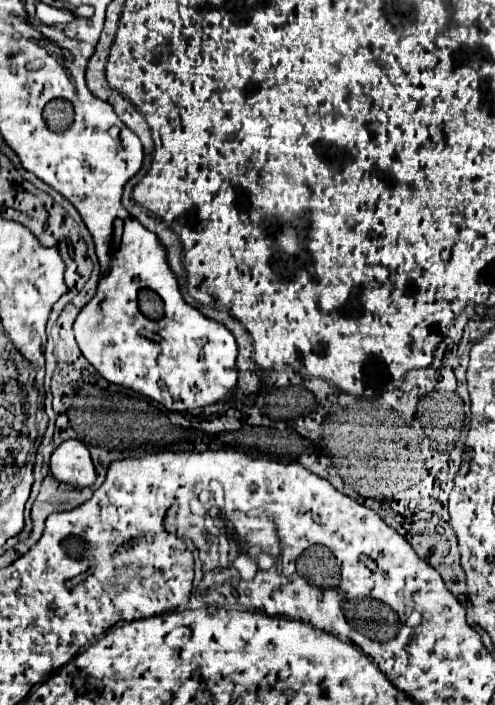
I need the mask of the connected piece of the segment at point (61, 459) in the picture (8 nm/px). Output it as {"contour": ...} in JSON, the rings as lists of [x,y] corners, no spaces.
{"contour":[[[78,439],[64,441],[50,459],[50,473],[64,483],[88,487],[96,479],[96,471],[86,445]]]}

